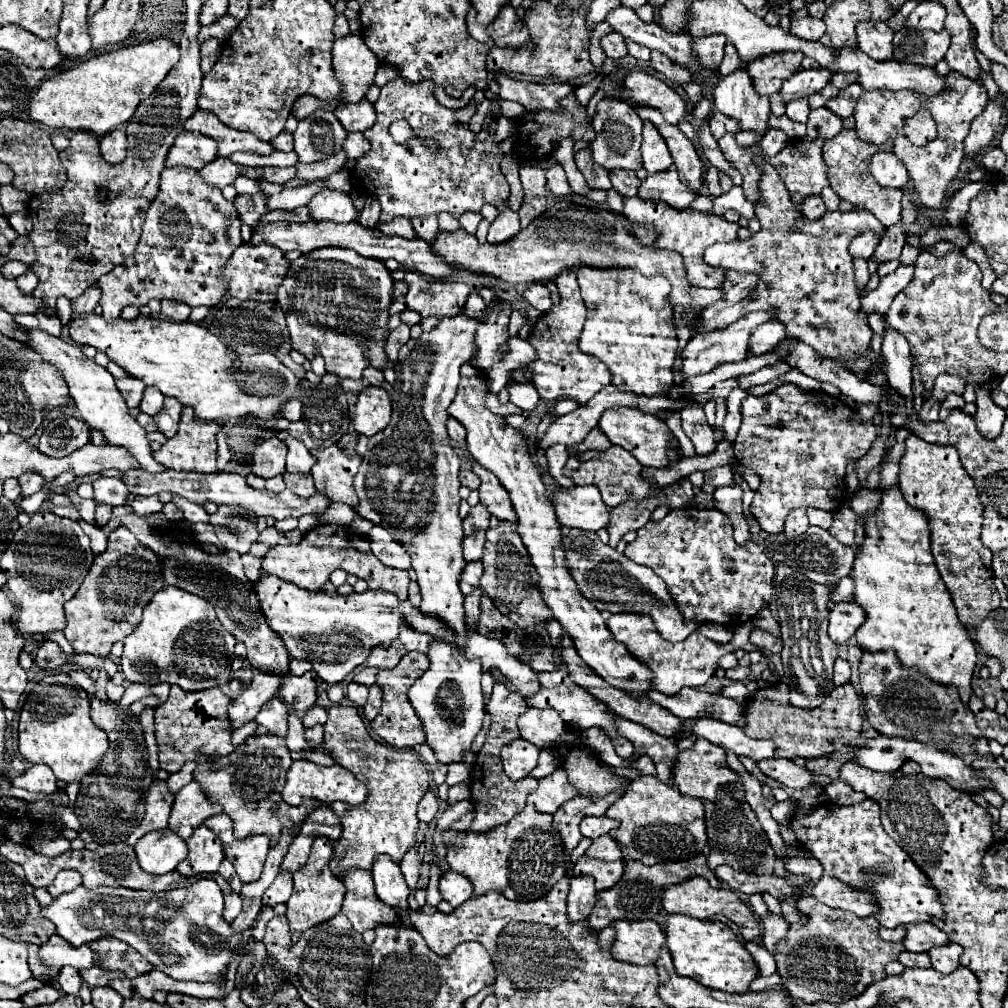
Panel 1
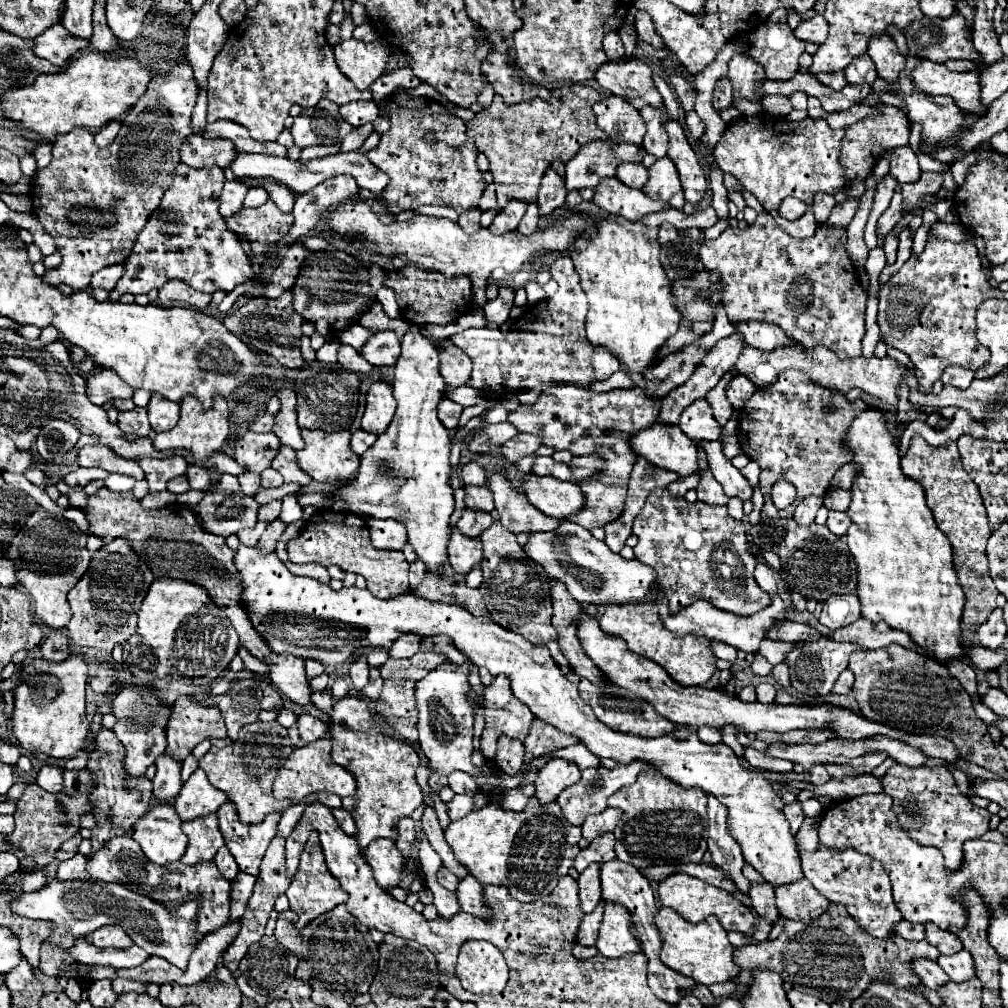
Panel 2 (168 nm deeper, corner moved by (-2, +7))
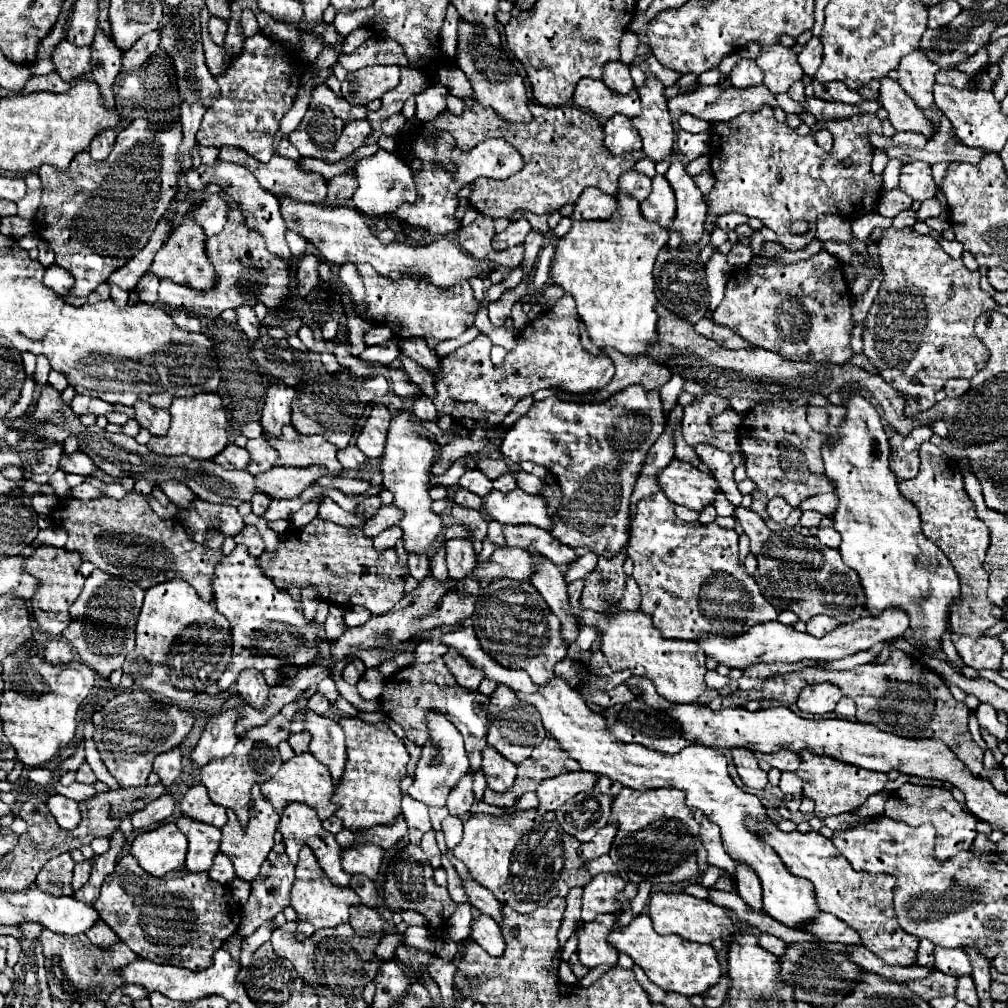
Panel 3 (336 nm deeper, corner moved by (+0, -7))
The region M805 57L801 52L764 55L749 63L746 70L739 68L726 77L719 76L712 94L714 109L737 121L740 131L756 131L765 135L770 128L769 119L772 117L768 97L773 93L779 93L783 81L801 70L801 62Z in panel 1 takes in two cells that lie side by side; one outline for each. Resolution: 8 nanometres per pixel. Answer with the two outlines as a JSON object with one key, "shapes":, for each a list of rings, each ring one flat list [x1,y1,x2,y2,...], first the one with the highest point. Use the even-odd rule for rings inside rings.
{"shapes":[[[801,52,774,53,749,63,746,70,751,76,755,92,767,97,779,93,783,81,801,70,801,62,805,57]],[[739,68,726,77,719,76,712,95,714,109,737,121,740,131,765,135,769,130,770,101,766,95,755,92,747,70]]]}

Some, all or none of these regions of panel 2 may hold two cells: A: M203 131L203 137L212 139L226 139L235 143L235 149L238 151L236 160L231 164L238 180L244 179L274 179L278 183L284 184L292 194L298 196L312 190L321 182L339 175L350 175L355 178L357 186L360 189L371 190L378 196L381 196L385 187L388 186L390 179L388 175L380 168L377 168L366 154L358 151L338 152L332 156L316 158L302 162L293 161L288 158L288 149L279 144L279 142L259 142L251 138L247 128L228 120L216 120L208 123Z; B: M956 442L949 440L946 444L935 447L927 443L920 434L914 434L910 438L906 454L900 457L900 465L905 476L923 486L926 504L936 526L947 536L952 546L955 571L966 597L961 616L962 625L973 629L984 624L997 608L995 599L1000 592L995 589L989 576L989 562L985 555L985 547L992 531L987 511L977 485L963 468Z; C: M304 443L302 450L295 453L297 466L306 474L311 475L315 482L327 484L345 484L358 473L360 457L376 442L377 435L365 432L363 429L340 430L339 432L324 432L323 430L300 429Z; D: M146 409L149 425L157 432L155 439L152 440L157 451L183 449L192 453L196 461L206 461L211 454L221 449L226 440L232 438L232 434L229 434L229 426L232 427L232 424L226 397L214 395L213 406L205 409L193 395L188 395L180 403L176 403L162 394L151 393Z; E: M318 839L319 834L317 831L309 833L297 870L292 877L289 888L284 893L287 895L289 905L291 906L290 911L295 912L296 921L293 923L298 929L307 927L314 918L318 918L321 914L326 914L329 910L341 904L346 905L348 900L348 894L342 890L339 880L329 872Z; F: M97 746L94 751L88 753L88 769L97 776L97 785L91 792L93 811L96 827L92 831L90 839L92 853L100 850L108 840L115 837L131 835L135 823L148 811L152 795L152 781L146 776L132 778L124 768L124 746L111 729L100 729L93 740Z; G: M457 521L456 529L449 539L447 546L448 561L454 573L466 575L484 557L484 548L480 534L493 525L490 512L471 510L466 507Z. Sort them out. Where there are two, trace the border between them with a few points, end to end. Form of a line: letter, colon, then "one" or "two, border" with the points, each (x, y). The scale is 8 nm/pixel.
A: two, border (238, 153), (264, 153), (287, 157)
B: one
C: two, border (352, 431), (349, 438), (349, 447), (359, 457)
D: two, border (179, 403), (177, 421), (166, 431), (157, 433)
E: one
F: one
G: two, border (456, 529), (465, 535), (479, 537)

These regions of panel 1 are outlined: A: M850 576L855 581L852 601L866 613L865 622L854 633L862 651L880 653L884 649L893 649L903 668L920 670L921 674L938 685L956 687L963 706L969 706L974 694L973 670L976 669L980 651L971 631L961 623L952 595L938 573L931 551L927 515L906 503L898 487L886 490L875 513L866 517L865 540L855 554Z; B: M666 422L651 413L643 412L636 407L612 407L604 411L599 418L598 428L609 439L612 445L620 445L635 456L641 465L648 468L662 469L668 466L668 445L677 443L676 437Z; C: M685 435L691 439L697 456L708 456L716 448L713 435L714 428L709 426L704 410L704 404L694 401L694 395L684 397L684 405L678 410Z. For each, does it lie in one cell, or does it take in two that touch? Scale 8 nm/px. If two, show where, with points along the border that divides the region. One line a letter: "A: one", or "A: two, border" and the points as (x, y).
A: one
B: one
C: one

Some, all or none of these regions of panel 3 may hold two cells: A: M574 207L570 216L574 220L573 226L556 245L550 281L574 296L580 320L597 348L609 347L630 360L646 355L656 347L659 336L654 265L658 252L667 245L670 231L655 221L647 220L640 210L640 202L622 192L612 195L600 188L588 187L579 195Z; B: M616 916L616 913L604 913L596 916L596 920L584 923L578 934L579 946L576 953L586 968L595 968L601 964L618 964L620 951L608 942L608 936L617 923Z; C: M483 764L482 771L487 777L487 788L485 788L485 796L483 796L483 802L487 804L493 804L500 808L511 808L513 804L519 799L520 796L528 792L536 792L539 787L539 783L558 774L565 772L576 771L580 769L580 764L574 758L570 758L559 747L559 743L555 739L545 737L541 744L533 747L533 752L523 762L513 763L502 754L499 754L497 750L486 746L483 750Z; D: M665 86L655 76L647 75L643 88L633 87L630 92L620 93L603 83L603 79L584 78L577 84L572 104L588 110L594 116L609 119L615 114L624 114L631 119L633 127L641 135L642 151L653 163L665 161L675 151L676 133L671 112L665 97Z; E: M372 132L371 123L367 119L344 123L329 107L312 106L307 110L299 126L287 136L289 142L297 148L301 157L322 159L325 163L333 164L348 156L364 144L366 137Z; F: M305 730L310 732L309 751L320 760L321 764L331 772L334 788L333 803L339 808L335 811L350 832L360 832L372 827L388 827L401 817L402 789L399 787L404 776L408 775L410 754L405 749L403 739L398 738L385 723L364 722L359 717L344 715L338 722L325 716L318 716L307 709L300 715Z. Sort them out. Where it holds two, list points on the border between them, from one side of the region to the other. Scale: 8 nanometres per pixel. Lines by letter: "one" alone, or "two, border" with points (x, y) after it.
A: two, border (616, 194), (617, 209), (607, 219), (574, 221)
B: one
C: two, border (516, 763), (515, 778), (505, 791), (500, 792), (488, 787)
D: two, border (638, 88), (637, 92), (641, 111), (631, 119)
E: two, border (345, 123), (334, 147), (322, 158)
F: two, border (338, 722), (344, 737), (345, 763), (336, 785)

